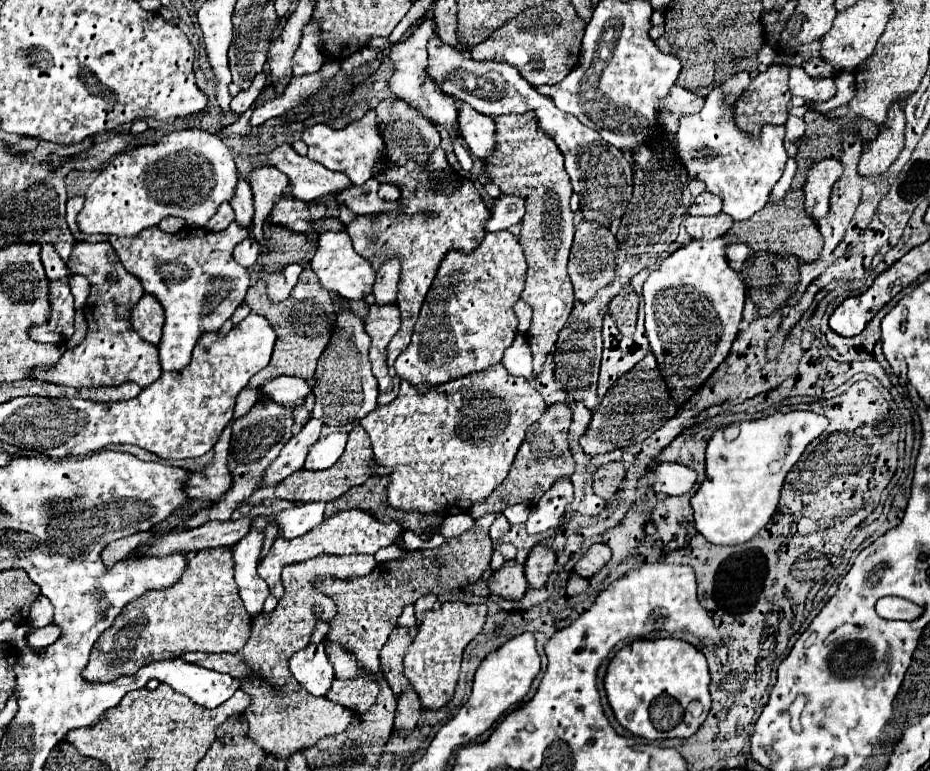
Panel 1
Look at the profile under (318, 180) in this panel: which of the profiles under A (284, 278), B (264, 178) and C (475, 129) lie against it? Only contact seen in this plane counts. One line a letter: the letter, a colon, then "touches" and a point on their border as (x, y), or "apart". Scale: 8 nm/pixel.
A: apart
B: touches (279, 170)
C: apart

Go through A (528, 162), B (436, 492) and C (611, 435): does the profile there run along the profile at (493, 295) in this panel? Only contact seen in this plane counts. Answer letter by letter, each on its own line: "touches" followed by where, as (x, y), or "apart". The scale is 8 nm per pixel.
A: touches (526, 266)
B: touches (450, 380)
C: apart

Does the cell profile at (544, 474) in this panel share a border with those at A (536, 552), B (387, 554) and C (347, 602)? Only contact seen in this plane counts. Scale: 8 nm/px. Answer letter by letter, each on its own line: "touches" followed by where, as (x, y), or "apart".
A: apart
B: apart
C: touches (486, 514)

